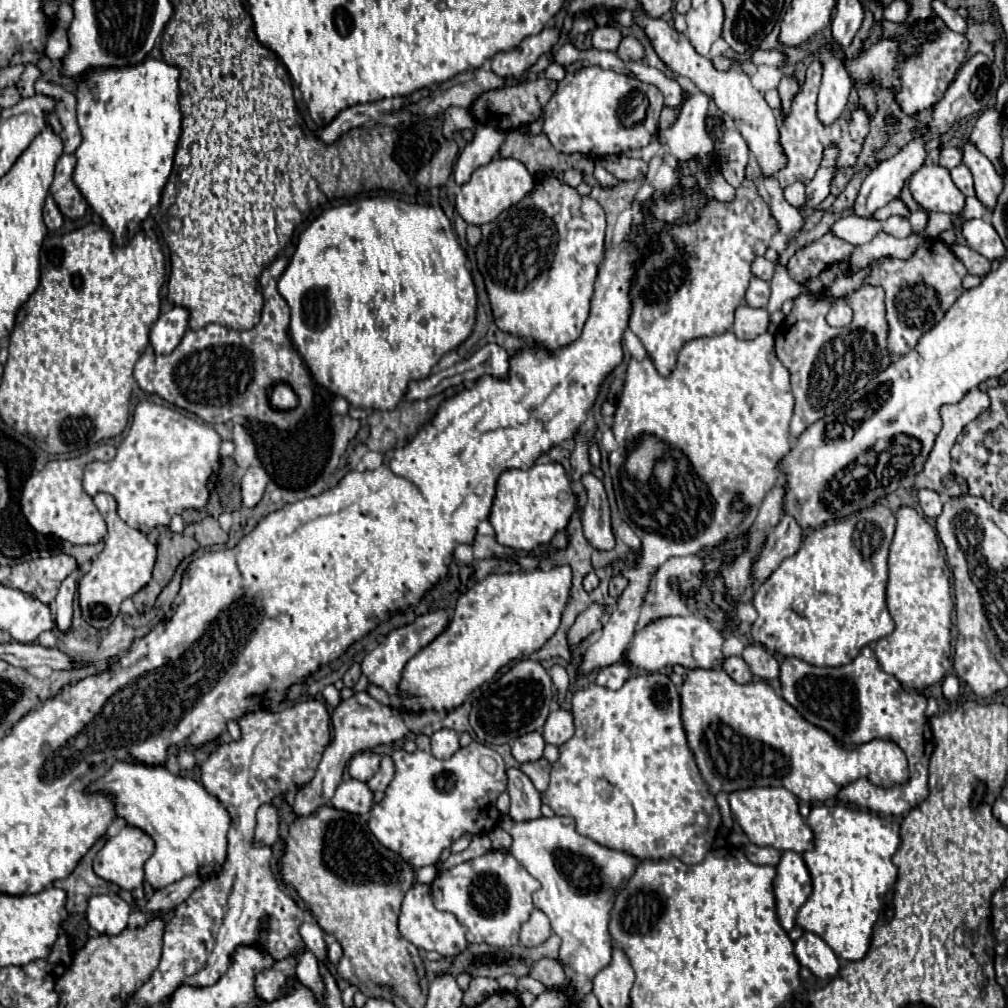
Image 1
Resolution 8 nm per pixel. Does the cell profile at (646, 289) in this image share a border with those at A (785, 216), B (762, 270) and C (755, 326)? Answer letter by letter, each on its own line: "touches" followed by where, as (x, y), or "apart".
A: touches (773, 217)
B: touches (752, 263)
C: touches (733, 314)

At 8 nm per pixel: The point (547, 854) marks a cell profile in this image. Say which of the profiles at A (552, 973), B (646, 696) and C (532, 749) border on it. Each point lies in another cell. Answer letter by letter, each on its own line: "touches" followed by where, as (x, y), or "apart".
A: touches (564, 973)
B: touches (594, 840)
C: apart

